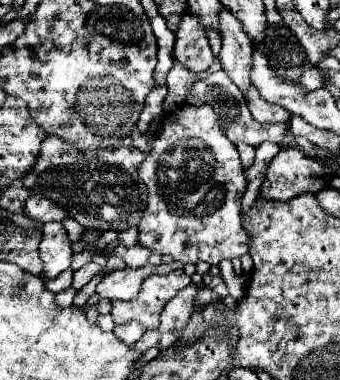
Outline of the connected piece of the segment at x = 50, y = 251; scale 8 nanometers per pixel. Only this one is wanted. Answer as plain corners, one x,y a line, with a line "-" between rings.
45,223
43,239
39,243
39,253
43,259
43,273
39,275
43,281
57,277
71,265
73,249
69,235
61,223

